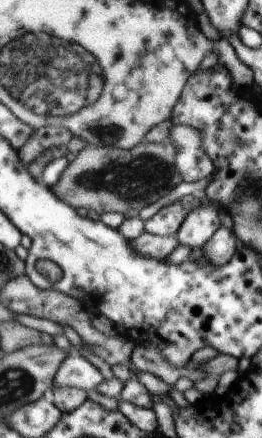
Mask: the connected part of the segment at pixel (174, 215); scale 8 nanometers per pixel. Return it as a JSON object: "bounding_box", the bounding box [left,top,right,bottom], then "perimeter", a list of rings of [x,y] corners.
{"bounding_box":[143,194,201,236],"perimeter":[[[196,194],[185,195],[162,206],[143,221],[143,231],[155,236],[174,236],[186,214],[201,205]]]}

